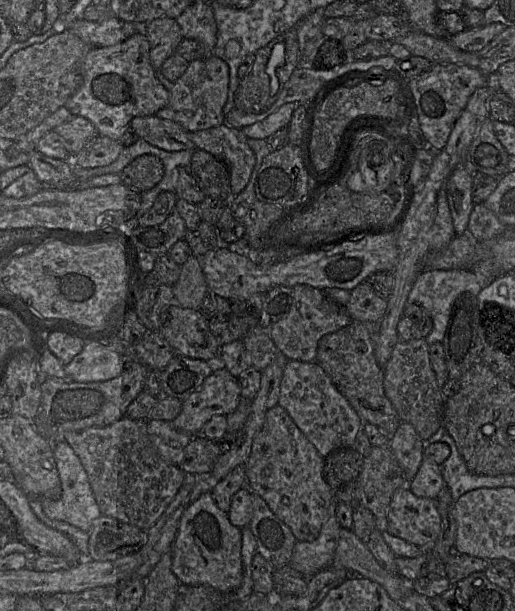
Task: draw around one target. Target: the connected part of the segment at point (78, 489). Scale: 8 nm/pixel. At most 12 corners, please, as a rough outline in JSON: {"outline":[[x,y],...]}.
{"outline":[[65,440],[53,453],[58,500],[41,498],[50,519],[89,533],[102,514],[80,459]]}

